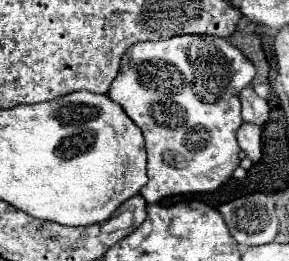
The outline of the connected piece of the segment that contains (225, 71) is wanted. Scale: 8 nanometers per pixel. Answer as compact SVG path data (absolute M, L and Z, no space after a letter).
M174 36L158 42L142 42L126 50L108 96L124 108L146 138L148 184L140 194L148 204L156 204L162 198L176 194L214 192L232 178L232 172L240 164L236 130L242 124L242 116L238 94L244 86L252 84L254 74L256 68L252 62L228 40L216 36Z

